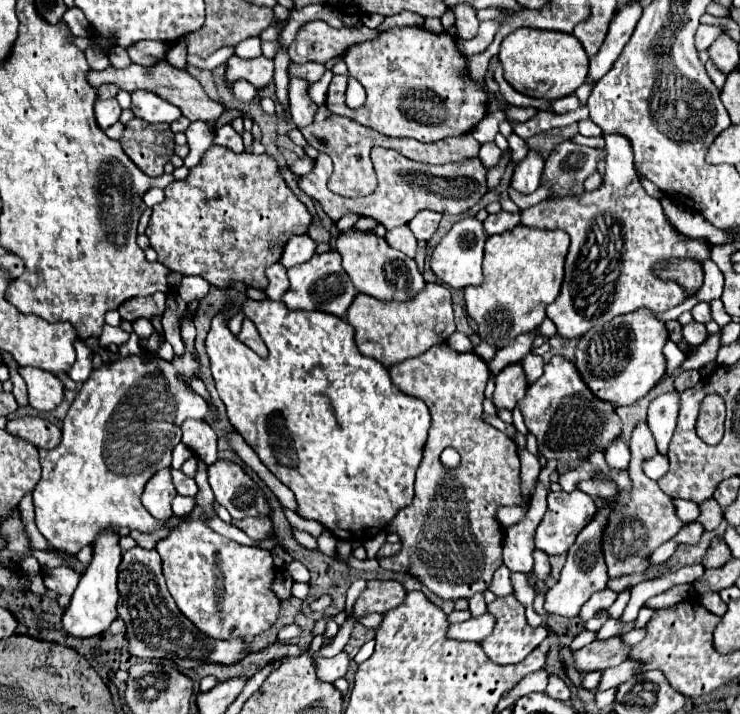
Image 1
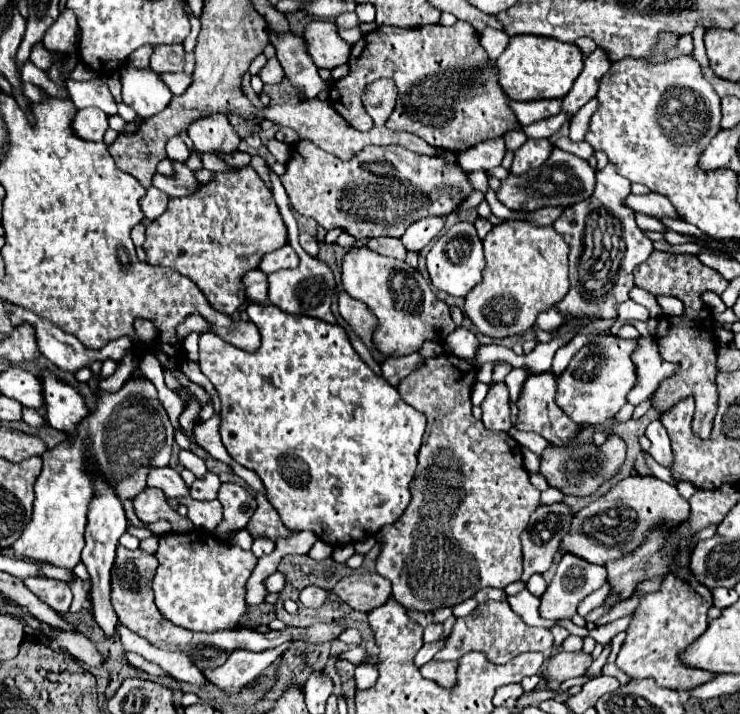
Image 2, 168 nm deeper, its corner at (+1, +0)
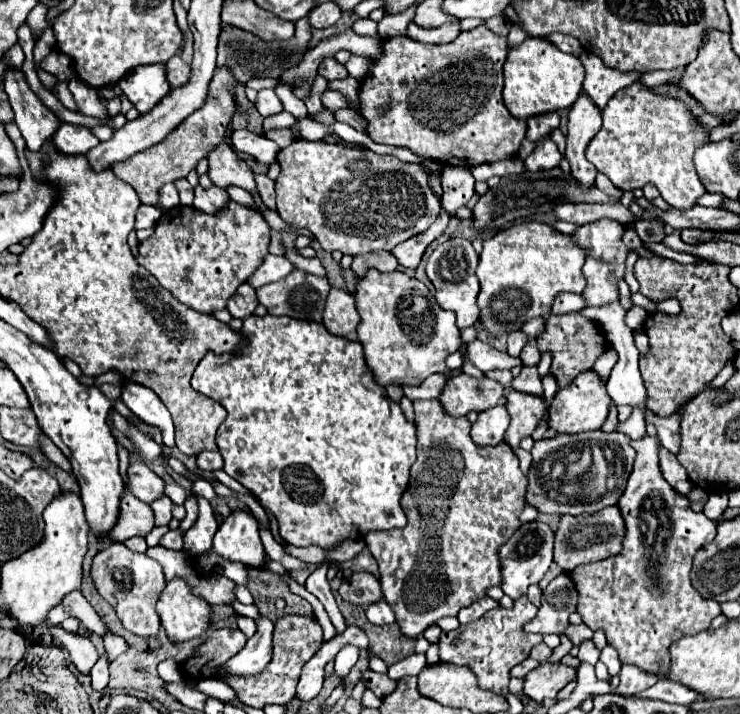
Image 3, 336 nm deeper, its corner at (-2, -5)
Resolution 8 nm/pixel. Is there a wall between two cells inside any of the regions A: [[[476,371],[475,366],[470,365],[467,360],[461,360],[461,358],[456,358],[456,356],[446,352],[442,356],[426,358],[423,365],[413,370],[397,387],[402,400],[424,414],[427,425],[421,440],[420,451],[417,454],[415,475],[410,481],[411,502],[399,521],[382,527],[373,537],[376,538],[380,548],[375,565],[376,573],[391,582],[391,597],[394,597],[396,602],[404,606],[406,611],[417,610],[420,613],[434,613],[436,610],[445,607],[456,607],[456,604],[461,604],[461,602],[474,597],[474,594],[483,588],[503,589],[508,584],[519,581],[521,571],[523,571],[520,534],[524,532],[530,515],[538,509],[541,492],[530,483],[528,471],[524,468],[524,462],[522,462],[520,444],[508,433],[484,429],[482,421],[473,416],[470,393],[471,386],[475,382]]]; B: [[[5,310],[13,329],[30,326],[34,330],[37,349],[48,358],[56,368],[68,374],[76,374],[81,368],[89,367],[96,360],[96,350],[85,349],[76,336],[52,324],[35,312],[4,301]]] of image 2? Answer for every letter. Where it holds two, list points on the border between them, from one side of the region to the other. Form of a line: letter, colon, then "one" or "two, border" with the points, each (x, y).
A: one
B: one

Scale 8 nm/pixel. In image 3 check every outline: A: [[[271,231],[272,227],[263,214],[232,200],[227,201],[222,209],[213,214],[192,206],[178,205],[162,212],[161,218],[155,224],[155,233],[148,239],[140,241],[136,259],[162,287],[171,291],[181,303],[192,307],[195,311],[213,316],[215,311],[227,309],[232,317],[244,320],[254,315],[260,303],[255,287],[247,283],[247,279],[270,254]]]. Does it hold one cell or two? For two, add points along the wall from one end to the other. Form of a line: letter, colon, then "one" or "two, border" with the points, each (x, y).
A: two, border (246, 282), (243, 282), (226, 301), (227, 308)

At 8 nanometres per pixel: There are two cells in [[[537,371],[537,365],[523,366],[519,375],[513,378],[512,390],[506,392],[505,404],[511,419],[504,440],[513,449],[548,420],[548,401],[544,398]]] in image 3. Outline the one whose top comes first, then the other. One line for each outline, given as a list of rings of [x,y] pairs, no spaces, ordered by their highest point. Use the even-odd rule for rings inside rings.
[[[537,365],[523,366],[519,375],[513,378],[512,390],[544,396],[542,380],[537,371]]]
[[[510,390],[506,392],[505,404],[511,419],[504,440],[517,449],[522,439],[531,437],[539,424],[548,420],[548,401],[544,396]]]

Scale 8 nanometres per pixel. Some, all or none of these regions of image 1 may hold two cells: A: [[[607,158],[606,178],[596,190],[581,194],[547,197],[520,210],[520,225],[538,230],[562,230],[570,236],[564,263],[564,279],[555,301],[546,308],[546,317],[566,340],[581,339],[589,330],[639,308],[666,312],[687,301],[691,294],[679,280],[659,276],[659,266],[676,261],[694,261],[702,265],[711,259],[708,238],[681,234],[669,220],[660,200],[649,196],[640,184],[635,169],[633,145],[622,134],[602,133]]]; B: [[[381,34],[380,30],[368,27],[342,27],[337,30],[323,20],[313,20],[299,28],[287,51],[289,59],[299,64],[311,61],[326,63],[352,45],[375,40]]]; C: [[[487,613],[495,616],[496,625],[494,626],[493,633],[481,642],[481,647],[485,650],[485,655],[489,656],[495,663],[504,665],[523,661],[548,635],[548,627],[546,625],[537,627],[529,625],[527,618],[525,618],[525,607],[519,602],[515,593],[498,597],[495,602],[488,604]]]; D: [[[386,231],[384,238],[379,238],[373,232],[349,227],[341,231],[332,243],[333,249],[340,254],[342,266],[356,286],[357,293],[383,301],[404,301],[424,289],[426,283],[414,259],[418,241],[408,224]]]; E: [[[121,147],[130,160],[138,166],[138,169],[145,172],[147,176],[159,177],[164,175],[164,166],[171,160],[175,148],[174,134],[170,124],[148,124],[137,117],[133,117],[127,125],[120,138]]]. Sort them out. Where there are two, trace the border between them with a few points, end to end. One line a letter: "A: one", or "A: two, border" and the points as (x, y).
A: one
B: one
C: one
D: two, border (384, 236), (384, 239), (391, 246), (413, 258)
E: one

